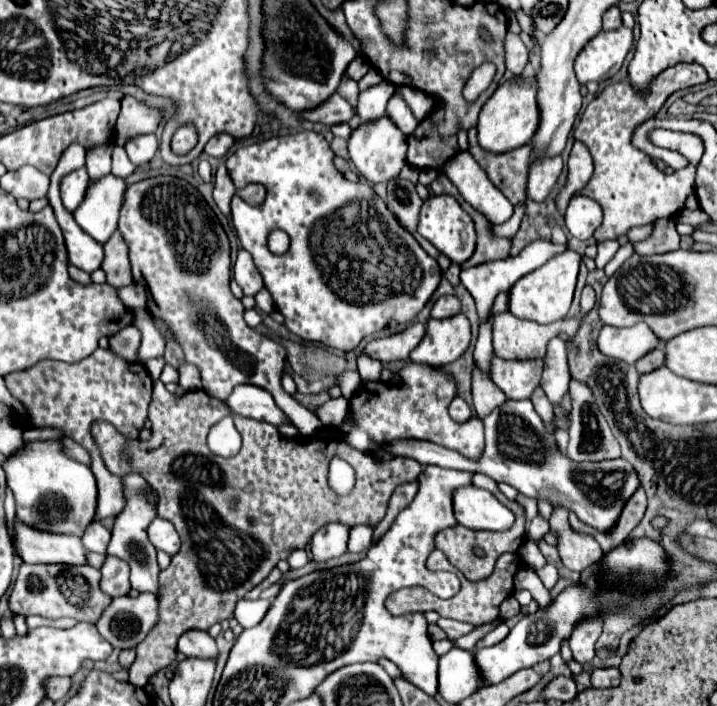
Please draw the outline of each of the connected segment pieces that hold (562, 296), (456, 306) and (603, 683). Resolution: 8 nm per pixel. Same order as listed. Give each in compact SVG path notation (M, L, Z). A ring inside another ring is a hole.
M566 250L554 256L552 260L548 260L544 266L522 276L510 288L510 304L508 304L510 314L520 320L532 320L538 324L550 324L550 322L566 318L568 308L572 304L574 288L576 288L578 264L580 264L580 254L576 254L574 250Z
M440 296L432 308L432 318L450 318L460 312L460 300L456 296Z
M600 668L594 670L590 676L594 688L612 688L620 684L620 670L618 668Z

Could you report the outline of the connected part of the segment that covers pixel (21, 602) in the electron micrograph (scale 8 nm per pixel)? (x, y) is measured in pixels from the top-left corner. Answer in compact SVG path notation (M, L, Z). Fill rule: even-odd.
M22 564L8 598L12 614L38 614L44 618L68 616L92 624L100 620L104 608L108 608L110 602L112 598L100 588L100 570L92 568L90 564Z

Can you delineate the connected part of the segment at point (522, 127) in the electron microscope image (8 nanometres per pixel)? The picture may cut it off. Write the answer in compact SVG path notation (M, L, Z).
M514 78L498 86L498 90L484 104L478 120L478 144L486 152L506 154L528 144L538 128L538 104L536 104L536 80L534 78Z

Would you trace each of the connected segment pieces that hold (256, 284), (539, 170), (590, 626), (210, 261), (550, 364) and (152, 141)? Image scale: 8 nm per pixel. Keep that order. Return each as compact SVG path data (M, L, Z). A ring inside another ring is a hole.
M238 250L238 258L234 264L234 280L244 290L246 296L254 296L258 290L264 288L262 276L260 276L258 268L254 266L250 252L246 252L246 250Z
M560 156L536 160L532 168L528 168L528 198L534 202L544 202L562 174L564 162Z
M588 620L588 622L580 622L578 624L578 628L572 632L572 636L568 640L572 656L574 656L576 662L580 662L580 664L592 662L594 644L596 644L600 632L602 632L602 624L598 624L598 622Z
M156 176L146 178L132 184L126 190L126 200L120 212L118 230L128 246L128 258L132 264L134 282L142 284L148 292L148 310L162 318L174 332L176 340L184 348L186 362L192 362L202 372L202 388L220 400L226 400L236 384L256 384L266 388L278 408L292 420L292 424L300 430L302 436L312 436L322 422L316 414L296 402L290 394L280 386L280 376L284 370L286 350L278 346L274 340L258 334L250 326L246 326L242 312L242 302L230 292L230 246L228 238L200 192L182 178L174 176Z
M554 336L548 342L548 352L544 356L542 388L554 406L554 414L564 416L564 420L568 420L568 414L564 412L564 408L560 408L560 404L568 392L568 382L570 382L570 374L566 364L566 346L564 340Z
M144 134L144 136L134 136L132 140L126 140L124 150L128 154L128 158L138 164L138 166L146 166L154 152L158 150L158 138L154 134Z

